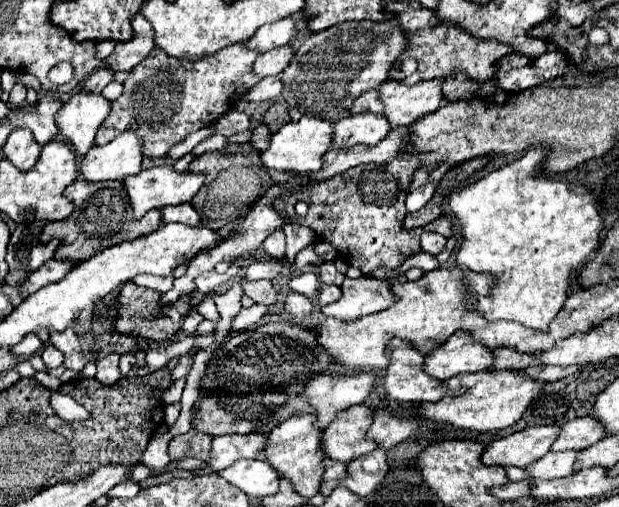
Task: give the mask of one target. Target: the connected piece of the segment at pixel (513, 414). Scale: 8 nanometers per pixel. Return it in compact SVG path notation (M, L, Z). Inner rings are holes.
M488 369L478 371L472 375L456 375L446 381L450 389L464 391L462 395L442 399L438 403L424 403L420 405L420 417L452 423L460 429L474 429L474 431L500 431L504 427L514 425L528 409L528 405L542 393L544 385L542 381L536 381L528 377L524 371L512 371L512 369Z

